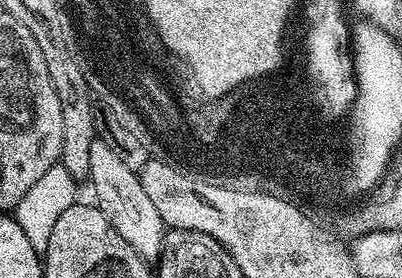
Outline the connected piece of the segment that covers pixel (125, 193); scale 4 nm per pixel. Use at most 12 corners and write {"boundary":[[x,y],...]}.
{"boundary":[[97,138],[88,150],[96,206],[142,260],[168,229],[141,175]]}

